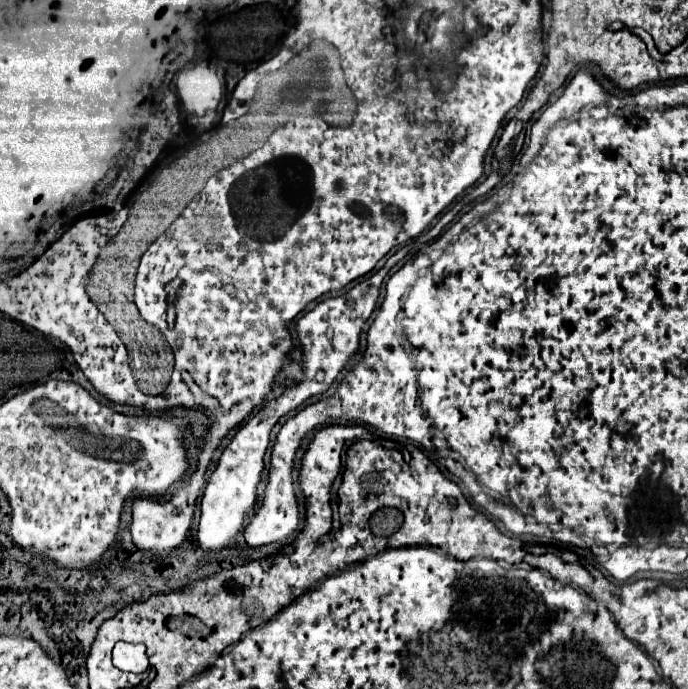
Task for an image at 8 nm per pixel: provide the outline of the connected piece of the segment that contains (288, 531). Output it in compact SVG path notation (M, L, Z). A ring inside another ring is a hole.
M297 413L295 417L291 417L273 447L273 455L271 455L271 473L269 473L269 485L265 489L265 501L263 507L257 511L257 515L253 517L253 521L247 525L245 529L245 541L251 547L261 547L261 545L269 545L269 543L277 543L277 541L285 541L287 537L291 537L297 527L299 527L299 501L295 495L295 487L293 487L293 459L295 453L301 445L301 439L315 427L311 427L311 419L307 419L305 413ZM291 437L295 441L291 441Z

